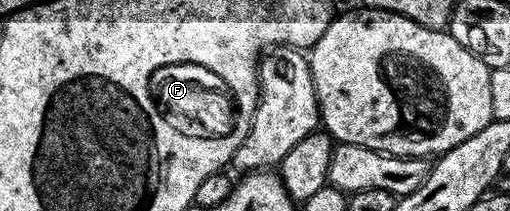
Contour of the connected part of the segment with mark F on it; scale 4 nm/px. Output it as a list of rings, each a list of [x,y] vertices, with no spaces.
[[[164,64],[155,67],[145,81],[145,93],[149,95],[150,104],[154,109],[160,110],[164,118],[172,118],[172,126],[176,130],[188,130],[188,134],[220,134],[220,138],[212,138],[212,142],[224,142],[232,138],[232,134],[240,134],[240,98],[236,90],[230,88],[230,92],[222,94],[210,94],[210,90],[204,90],[204,84],[200,84],[200,69],[202,64]]]

